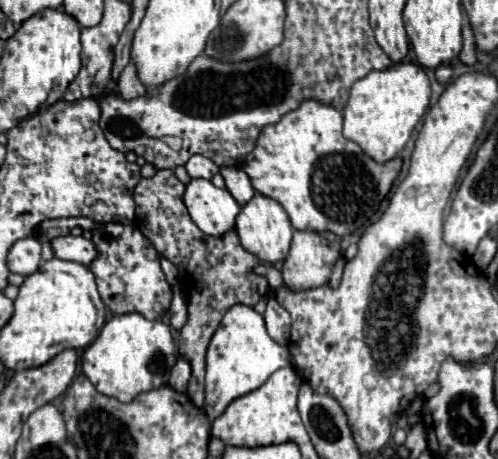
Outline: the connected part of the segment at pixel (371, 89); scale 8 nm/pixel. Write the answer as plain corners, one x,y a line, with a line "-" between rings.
396,64
394,68
388,70
372,70
366,78
358,80
352,86
348,104
344,106
344,138
356,142
364,154
368,154
376,162
388,162
400,154
400,150
406,146
406,142
412,136
412,130
424,116
426,108
430,104
430,80
424,72
422,66
416,64

